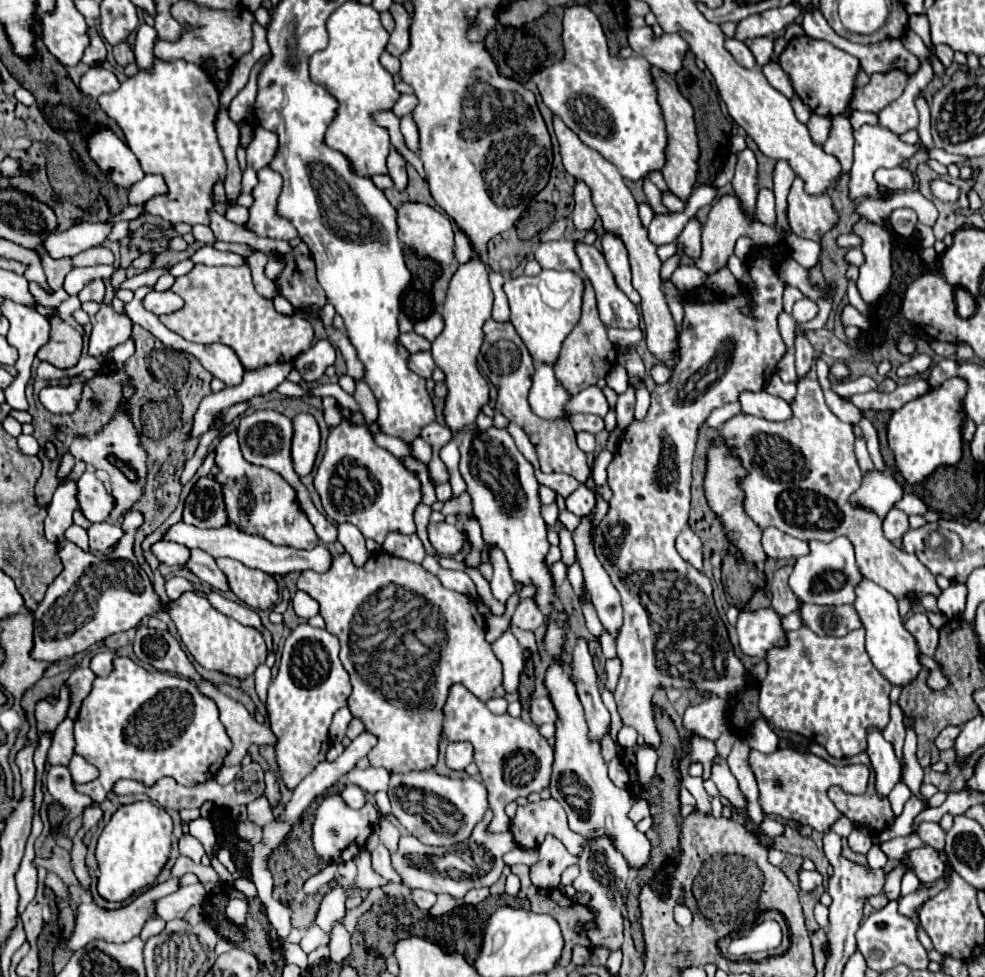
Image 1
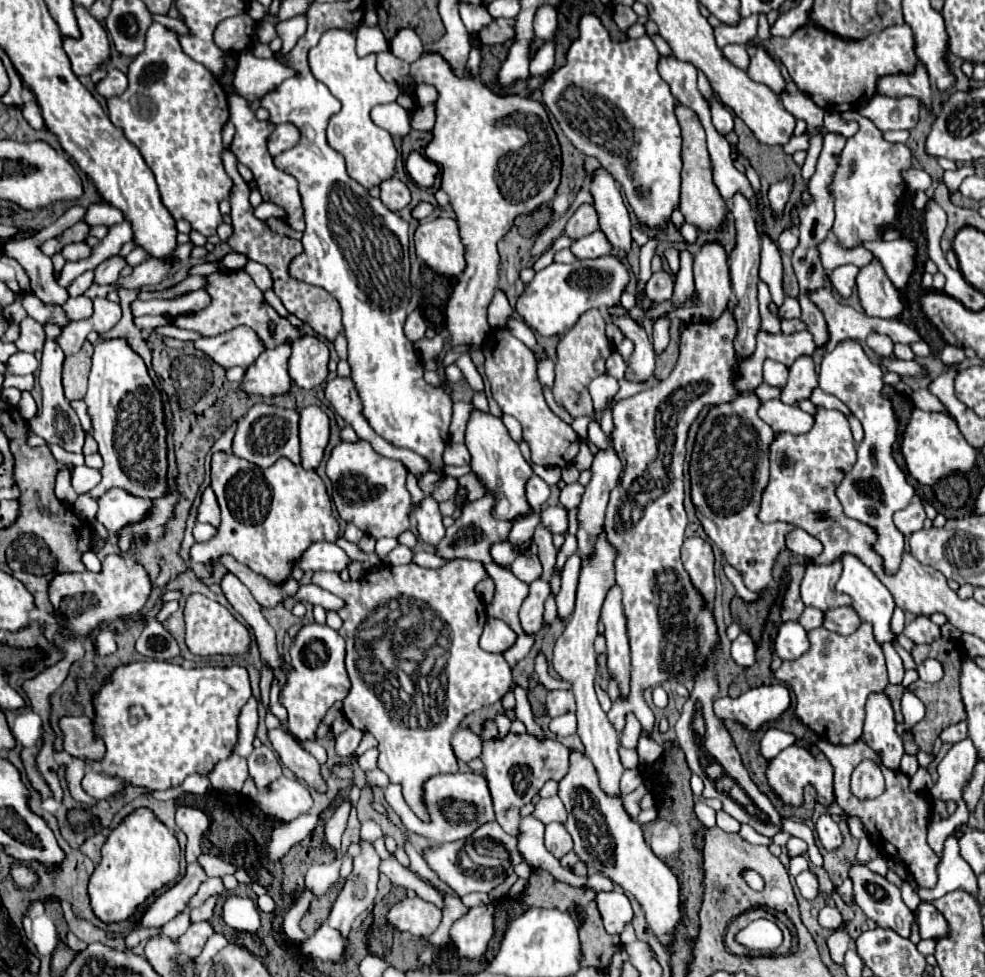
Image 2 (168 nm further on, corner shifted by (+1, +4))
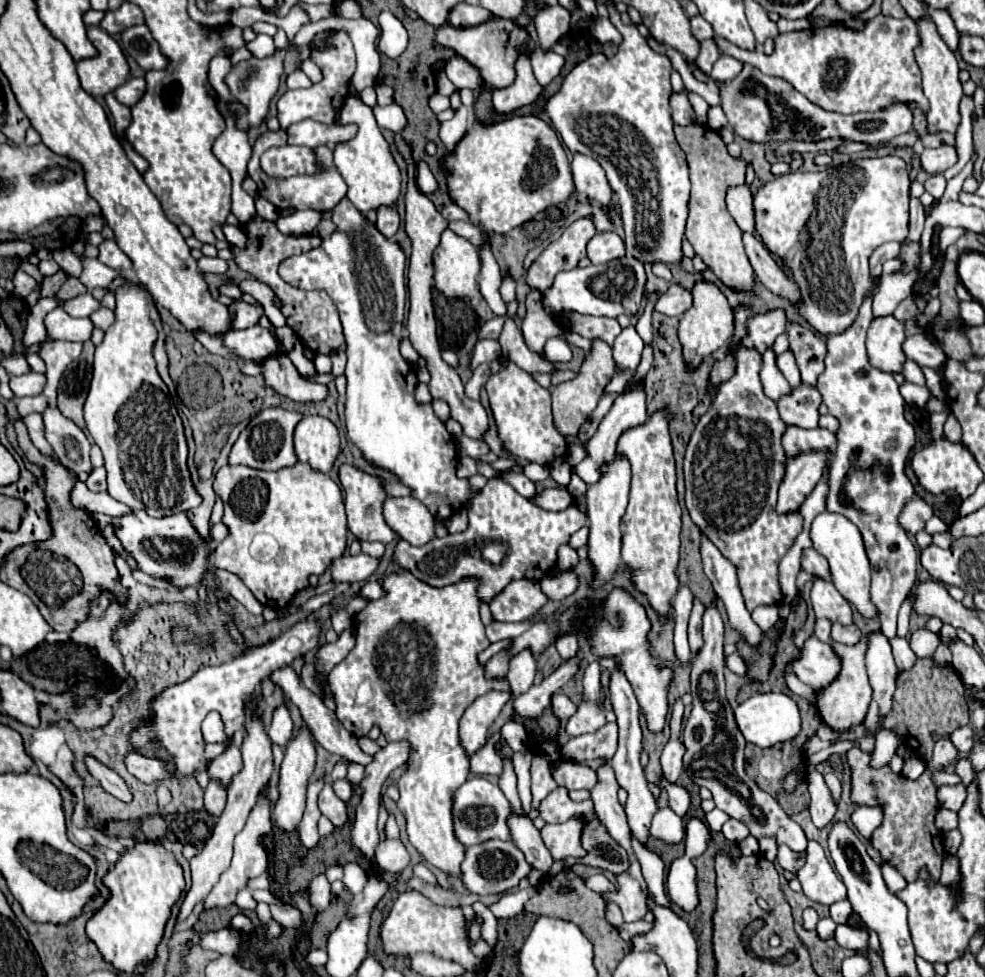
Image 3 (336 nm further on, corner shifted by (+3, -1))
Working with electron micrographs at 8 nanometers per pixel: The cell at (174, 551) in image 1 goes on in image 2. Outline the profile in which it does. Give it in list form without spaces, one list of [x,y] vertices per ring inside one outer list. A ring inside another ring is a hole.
[[[232,451],[214,453],[210,471],[212,489],[222,509],[222,523],[210,541],[190,547],[192,563],[206,563],[228,553],[270,581],[284,583],[292,571],[292,561],[304,549],[316,541],[336,541],[338,523],[332,517],[326,485],[316,471],[306,471],[286,459],[278,459],[268,469],[258,469]]]

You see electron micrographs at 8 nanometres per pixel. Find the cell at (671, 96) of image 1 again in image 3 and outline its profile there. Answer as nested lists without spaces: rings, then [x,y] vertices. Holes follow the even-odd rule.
[[[690,124],[686,128],[682,126],[674,126],[674,134],[676,134],[676,142],[680,144],[680,148],[686,154],[688,166],[690,166],[690,180],[692,180],[692,194],[690,194],[690,216],[688,216],[688,224],[686,224],[686,238],[692,244],[694,252],[704,260],[704,264],[720,278],[722,284],[726,284],[728,288],[736,290],[736,292],[752,292],[754,284],[756,284],[756,274],[752,270],[752,264],[748,262],[748,256],[744,254],[744,246],[742,246],[742,230],[736,226],[734,218],[728,214],[726,208],[726,190],[732,186],[740,186],[744,184],[744,176],[746,176],[746,162],[732,158],[726,150],[726,144],[720,138],[714,138],[716,134],[712,134],[712,144],[708,140],[708,128],[700,126],[700,124]]]

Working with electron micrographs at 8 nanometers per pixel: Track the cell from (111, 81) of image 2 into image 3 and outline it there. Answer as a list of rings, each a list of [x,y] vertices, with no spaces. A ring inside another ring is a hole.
[[[130,78],[124,86],[120,86],[114,96],[118,102],[126,104],[126,106],[134,106],[142,96],[144,96],[144,90],[146,90],[146,80],[144,78]]]

